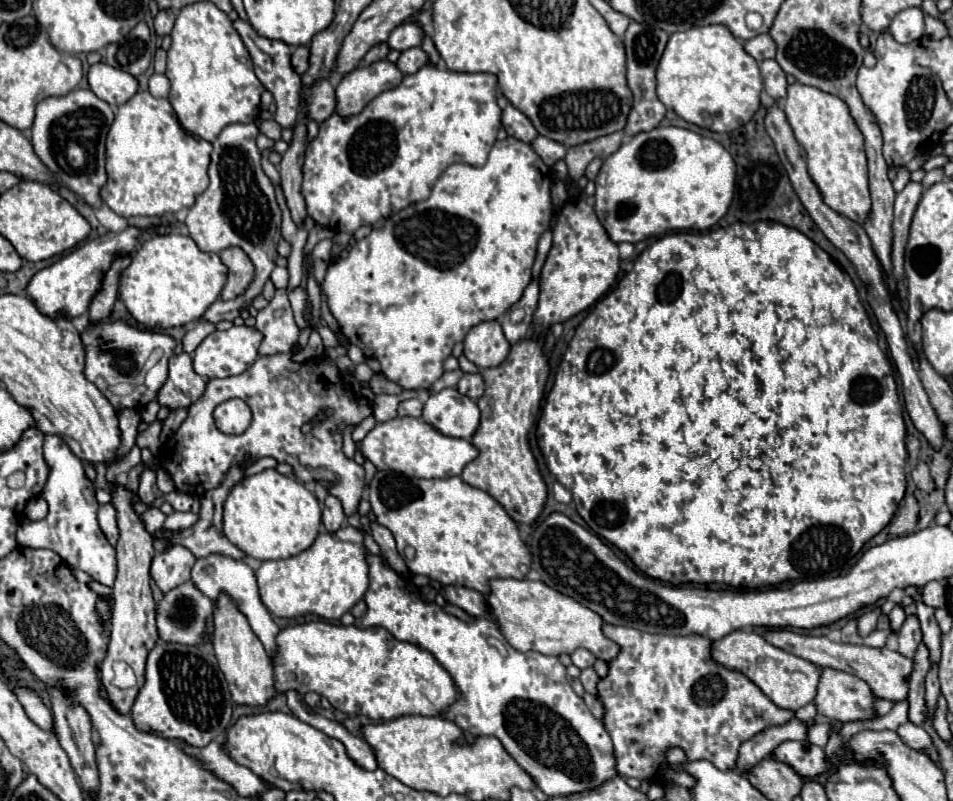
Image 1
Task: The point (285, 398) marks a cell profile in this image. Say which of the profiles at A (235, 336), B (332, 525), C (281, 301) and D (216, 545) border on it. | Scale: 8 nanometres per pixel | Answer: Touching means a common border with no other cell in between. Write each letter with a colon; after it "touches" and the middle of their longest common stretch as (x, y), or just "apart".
A: touches (233, 375)
B: touches (340, 503)
C: touches (275, 353)
D: touches (223, 479)

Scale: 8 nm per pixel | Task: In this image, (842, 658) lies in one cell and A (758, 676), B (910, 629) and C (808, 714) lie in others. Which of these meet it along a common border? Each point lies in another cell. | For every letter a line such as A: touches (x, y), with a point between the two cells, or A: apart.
A: touches (788, 651)
B: touches (902, 655)
C: apart

